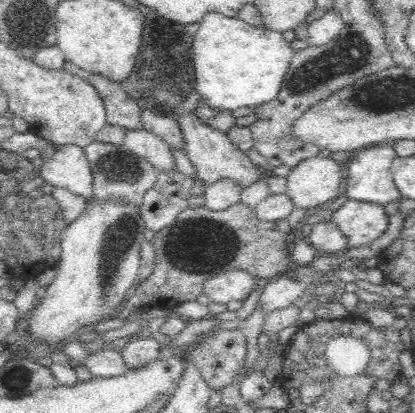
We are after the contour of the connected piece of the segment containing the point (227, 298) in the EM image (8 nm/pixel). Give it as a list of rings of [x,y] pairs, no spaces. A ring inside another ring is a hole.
[[[228,269],[208,279],[203,293],[212,303],[226,305],[232,301],[245,301],[250,296],[256,280],[244,270]]]

